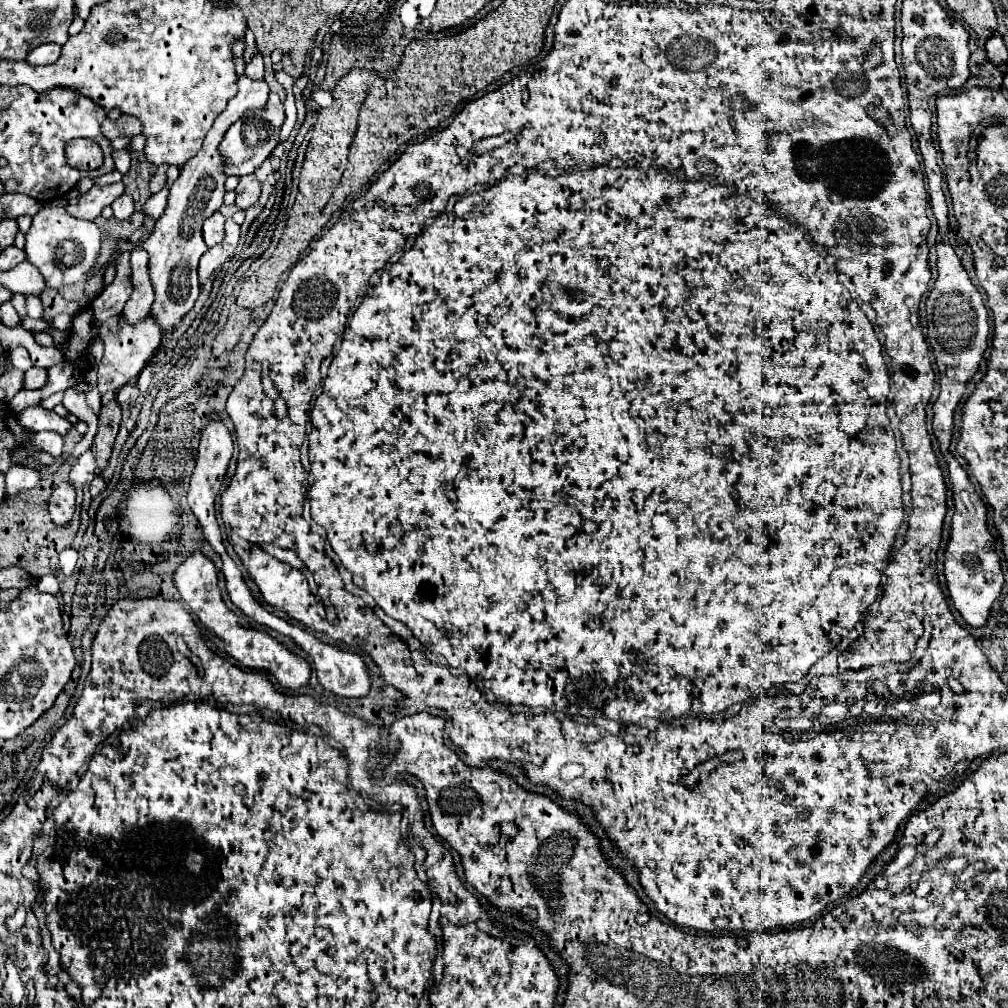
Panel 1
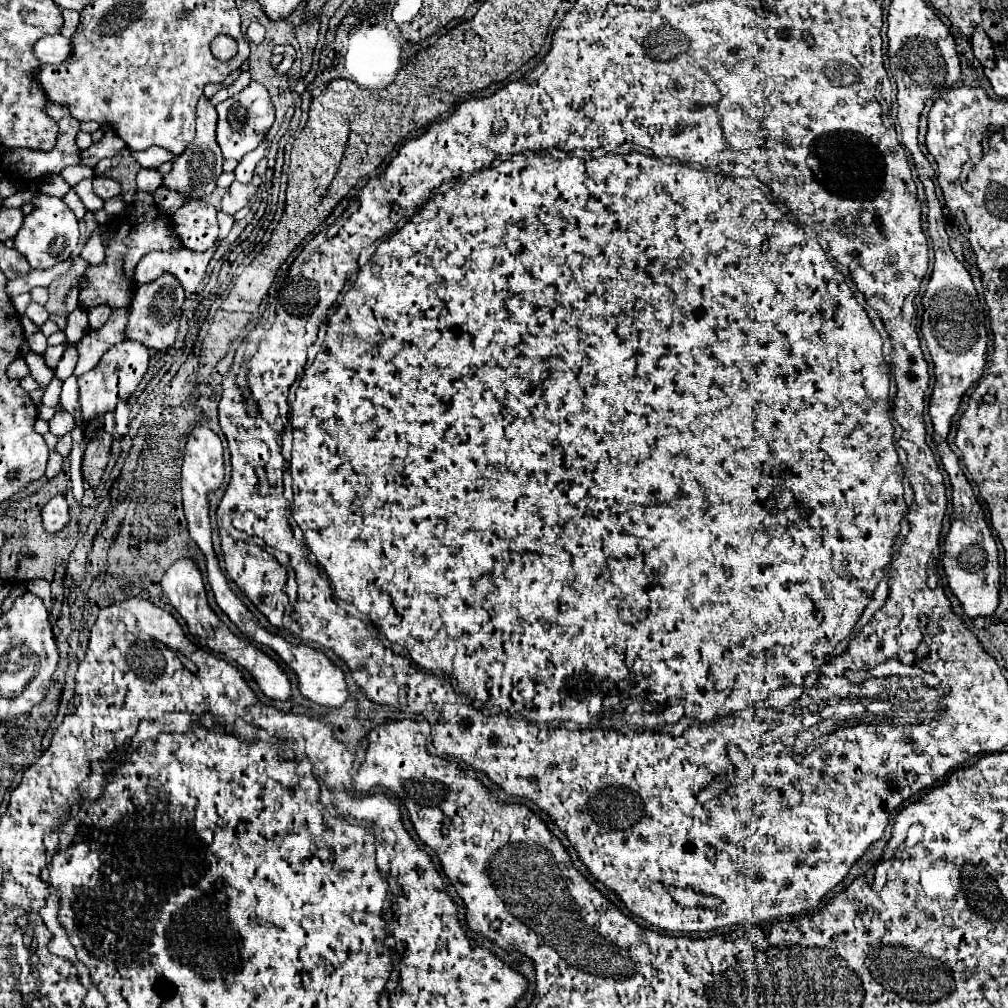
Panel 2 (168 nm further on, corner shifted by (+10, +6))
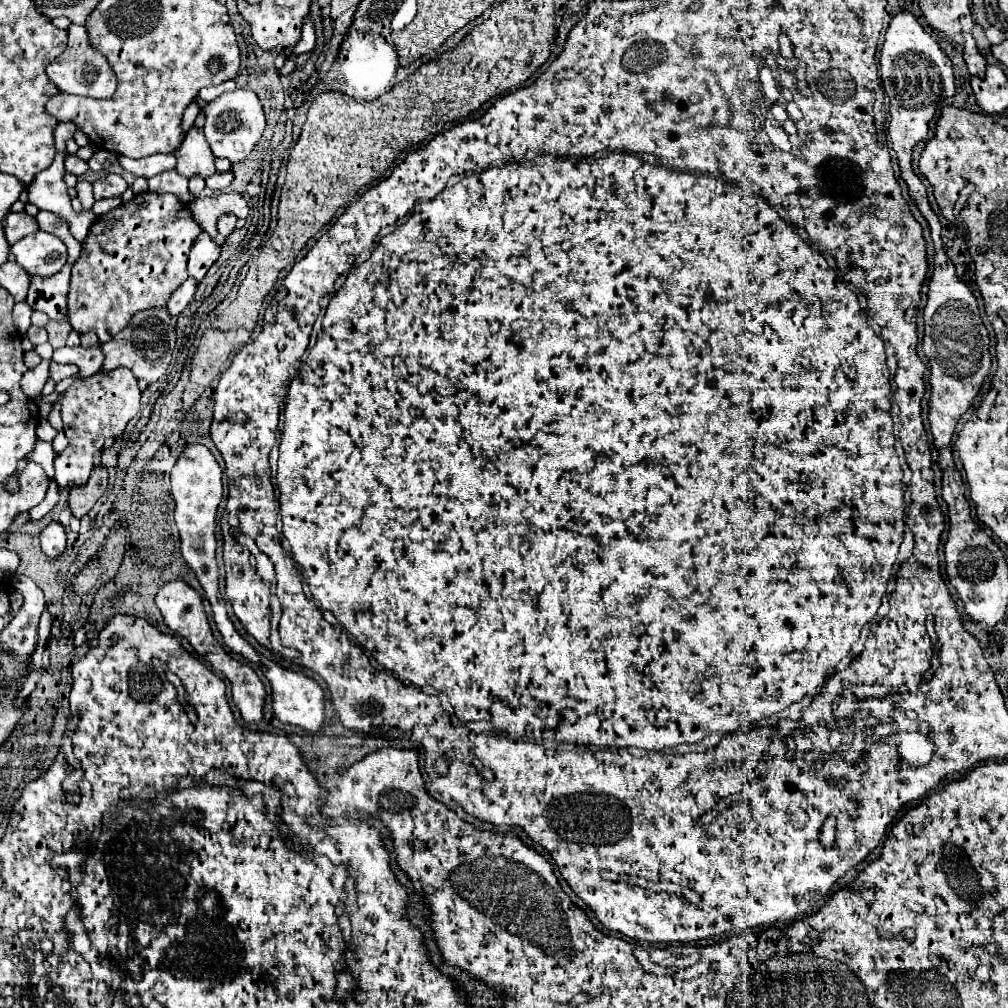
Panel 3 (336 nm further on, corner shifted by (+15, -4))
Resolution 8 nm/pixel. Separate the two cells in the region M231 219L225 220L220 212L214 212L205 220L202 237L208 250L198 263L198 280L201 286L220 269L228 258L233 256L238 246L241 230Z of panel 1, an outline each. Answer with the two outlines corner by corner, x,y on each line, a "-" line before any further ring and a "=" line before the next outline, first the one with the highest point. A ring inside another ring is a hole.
218,211
214,212
212,216
209,216
208,219
205,220
202,229
202,237
206,245
211,247
223,242
225,235
225,223
226,220
224,216
222,216
222,214
=
227,219
223,242
209,247
204,252
198,263
198,280
201,286
206,285
207,280
227,262
228,258
233,256
239,243
240,229
239,224
234,223
231,219

